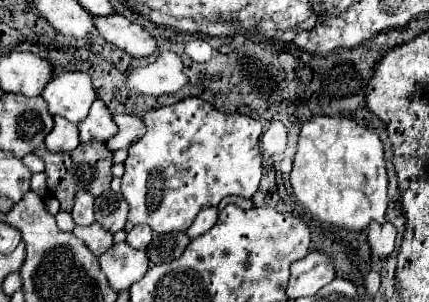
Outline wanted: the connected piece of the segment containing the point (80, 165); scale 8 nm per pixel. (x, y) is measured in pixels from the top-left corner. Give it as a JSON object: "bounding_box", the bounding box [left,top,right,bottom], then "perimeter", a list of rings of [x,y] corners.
{"bounding_box":[35,141,113,211],"perimeter":[[[89,141],[89,143],[81,143],[75,151],[71,153],[51,153],[45,149],[45,145],[41,143],[35,153],[45,161],[45,175],[47,175],[47,189],[53,197],[57,197],[61,201],[61,209],[63,211],[71,211],[73,209],[73,199],[75,193],[79,189],[89,191],[93,197],[99,197],[101,193],[105,193],[109,189],[109,183],[113,179],[111,175],[111,167],[113,167],[113,153],[107,149],[105,143],[101,141]]]}

